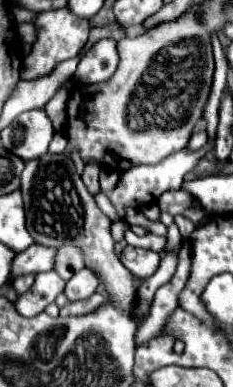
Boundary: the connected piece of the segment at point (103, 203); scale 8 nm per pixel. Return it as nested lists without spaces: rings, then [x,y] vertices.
[[[99,192],[95,197],[94,197],[98,207],[101,209],[101,211],[109,217],[109,219],[112,222],[120,221],[122,218],[118,215],[116,212],[114,206],[108,199],[106,195],[103,194],[103,192]]]

